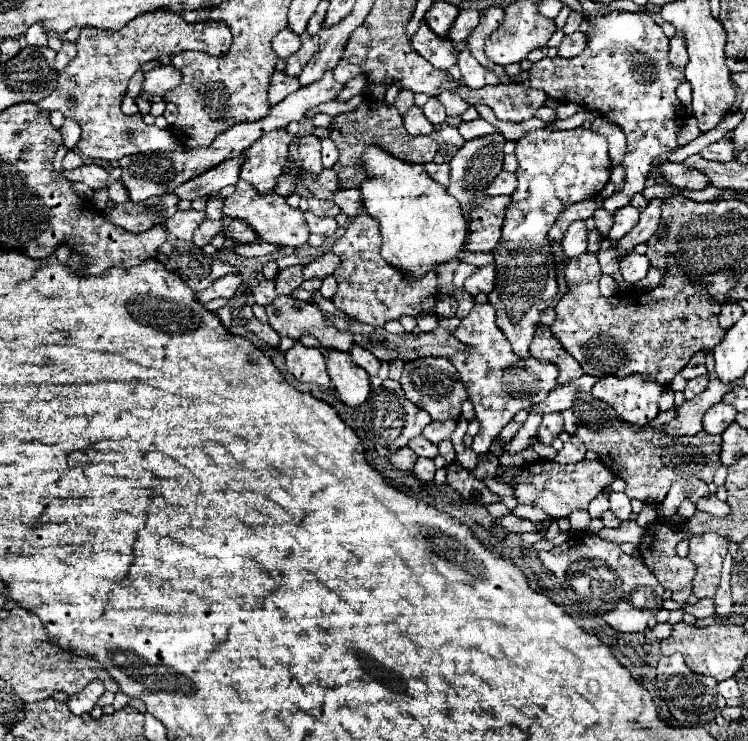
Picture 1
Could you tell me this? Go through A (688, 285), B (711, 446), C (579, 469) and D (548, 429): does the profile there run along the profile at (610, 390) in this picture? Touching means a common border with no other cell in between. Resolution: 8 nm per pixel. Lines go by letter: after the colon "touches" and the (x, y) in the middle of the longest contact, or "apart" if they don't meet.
A: touches (634, 374)
B: touches (615, 413)
C: apart
D: apart

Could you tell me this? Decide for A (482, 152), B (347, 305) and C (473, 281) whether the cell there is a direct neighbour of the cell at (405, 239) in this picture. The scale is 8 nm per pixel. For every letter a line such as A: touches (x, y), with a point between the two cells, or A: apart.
A: touches (457, 200)
B: touches (391, 263)
C: apart

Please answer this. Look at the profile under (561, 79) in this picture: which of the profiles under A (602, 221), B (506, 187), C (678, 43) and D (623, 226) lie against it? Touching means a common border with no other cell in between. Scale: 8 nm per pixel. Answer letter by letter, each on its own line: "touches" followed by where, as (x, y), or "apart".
A: touches (606, 210)
B: apart
C: touches (670, 60)
D: touches (622, 206)

